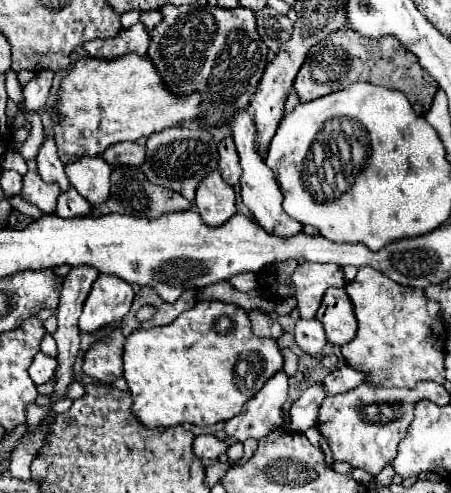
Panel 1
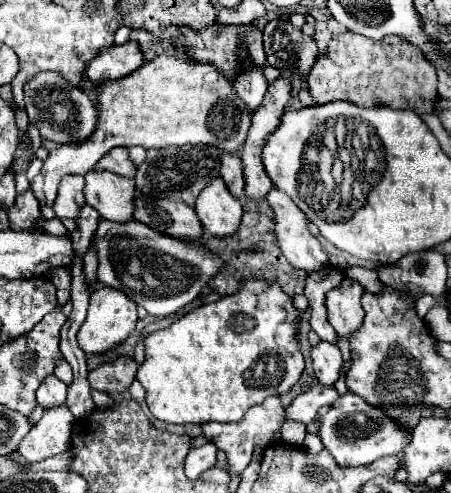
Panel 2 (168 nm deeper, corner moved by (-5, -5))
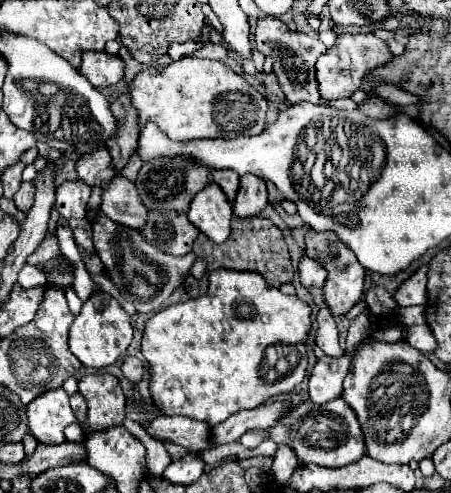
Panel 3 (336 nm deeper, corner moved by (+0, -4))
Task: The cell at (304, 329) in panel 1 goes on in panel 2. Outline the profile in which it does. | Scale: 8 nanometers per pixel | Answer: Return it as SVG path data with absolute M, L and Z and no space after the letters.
M321 341L317 347L311 347L311 359L319 383L325 387L333 387L339 381L341 367L343 367L339 347Z

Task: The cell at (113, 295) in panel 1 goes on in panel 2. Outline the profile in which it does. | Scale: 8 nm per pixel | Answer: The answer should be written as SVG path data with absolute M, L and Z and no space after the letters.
M99 287L91 293L87 319L79 329L77 343L83 349L83 353L91 353L91 355L107 353L117 345L121 345L131 335L131 331L135 329L135 323L137 323L137 305L117 289Z

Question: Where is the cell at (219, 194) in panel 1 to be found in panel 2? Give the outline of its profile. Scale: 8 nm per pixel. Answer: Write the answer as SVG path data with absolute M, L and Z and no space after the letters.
M221 177L213 179L197 197L195 213L203 229L213 237L229 237L239 229L239 199L235 199Z

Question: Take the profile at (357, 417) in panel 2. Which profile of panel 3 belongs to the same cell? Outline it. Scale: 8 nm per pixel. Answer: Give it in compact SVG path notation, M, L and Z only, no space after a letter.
M334 398L322 406L314 406L312 402L304 402L296 406L290 414L286 414L272 430L252 430L240 438L240 444L246 448L256 448L266 436L270 436L276 444L290 444L298 456L298 464L314 462L324 468L340 468L352 462L358 462L366 456L366 442L362 434L362 426L358 416L342 398Z

